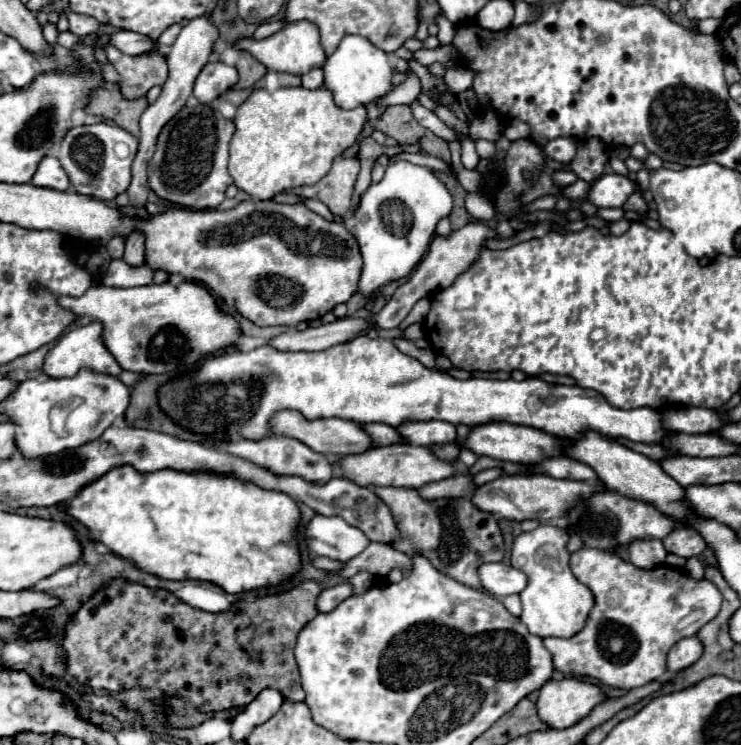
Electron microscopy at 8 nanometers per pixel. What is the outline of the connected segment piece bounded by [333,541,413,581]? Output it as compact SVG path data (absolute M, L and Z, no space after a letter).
M369 543L363 553L359 553L355 559L349 559L343 569L333 571L341 579L349 581L355 573L367 571L377 577L385 577L391 569L401 569L401 571L411 571L413 561L409 555L395 551L391 545L385 543Z

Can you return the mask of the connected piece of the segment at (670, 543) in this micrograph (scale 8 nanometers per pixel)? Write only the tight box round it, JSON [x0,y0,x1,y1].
[663,527,707,557]

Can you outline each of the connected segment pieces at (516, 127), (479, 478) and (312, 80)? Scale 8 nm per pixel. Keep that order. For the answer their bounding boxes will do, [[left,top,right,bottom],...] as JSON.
[[503,119,531,141],[473,469,501,485],[301,67,323,89]]

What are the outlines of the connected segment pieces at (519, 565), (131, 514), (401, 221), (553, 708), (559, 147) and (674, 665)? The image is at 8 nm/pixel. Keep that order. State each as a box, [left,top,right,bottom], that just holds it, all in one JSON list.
[[511,525,595,639],[67,467,301,593],[355,161,451,297],[537,679,603,729],[543,137,577,163],[667,637,703,673]]

